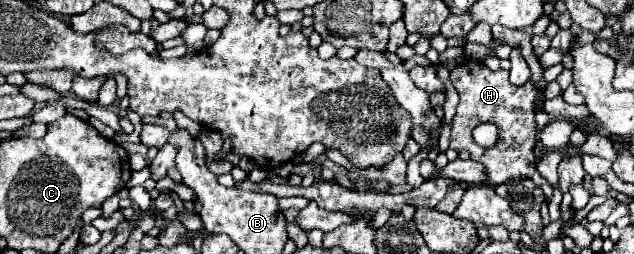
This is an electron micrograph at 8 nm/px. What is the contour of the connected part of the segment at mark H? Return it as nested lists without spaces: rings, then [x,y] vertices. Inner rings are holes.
[[[469,59],[465,65],[459,65],[451,71],[451,83],[455,91],[459,93],[459,105],[457,113],[451,123],[451,143],[449,147],[455,151],[467,149],[471,153],[473,161],[479,161],[487,169],[487,183],[499,185],[509,179],[521,179],[529,177],[539,185],[545,194],[545,199],[551,201],[553,186],[545,180],[535,169],[535,143],[537,143],[537,123],[535,123],[535,97],[539,95],[537,89],[533,89],[531,83],[525,83],[523,87],[515,87],[509,83],[507,71],[491,71],[481,61]],[[479,123],[493,123],[499,129],[499,141],[495,147],[481,147],[473,141],[473,129]]]

